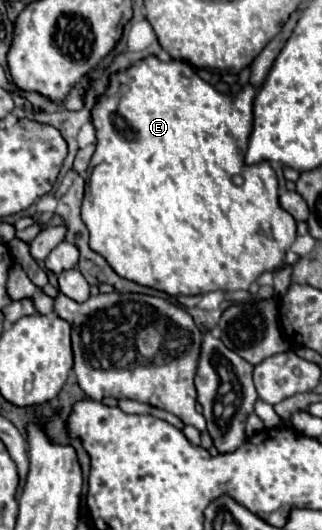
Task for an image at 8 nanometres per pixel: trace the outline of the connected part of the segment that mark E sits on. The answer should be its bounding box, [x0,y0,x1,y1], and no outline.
[82,57,300,297]

